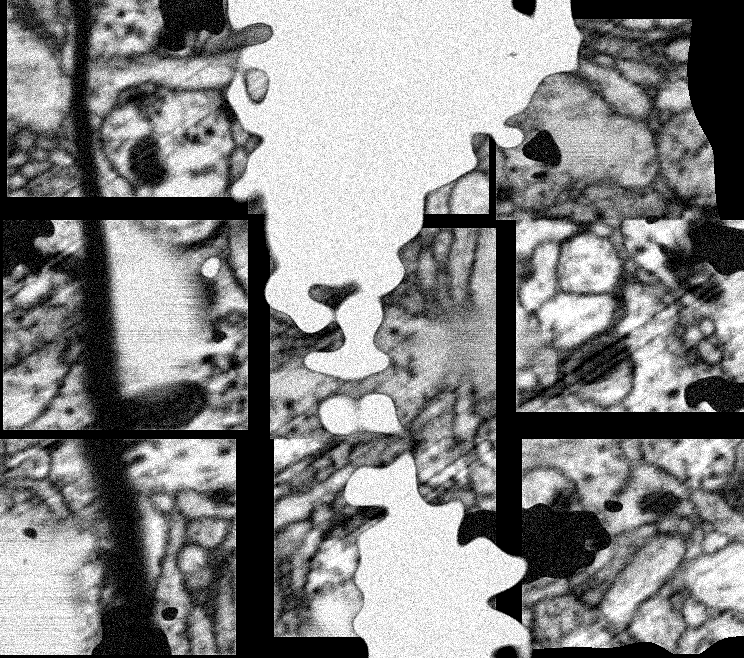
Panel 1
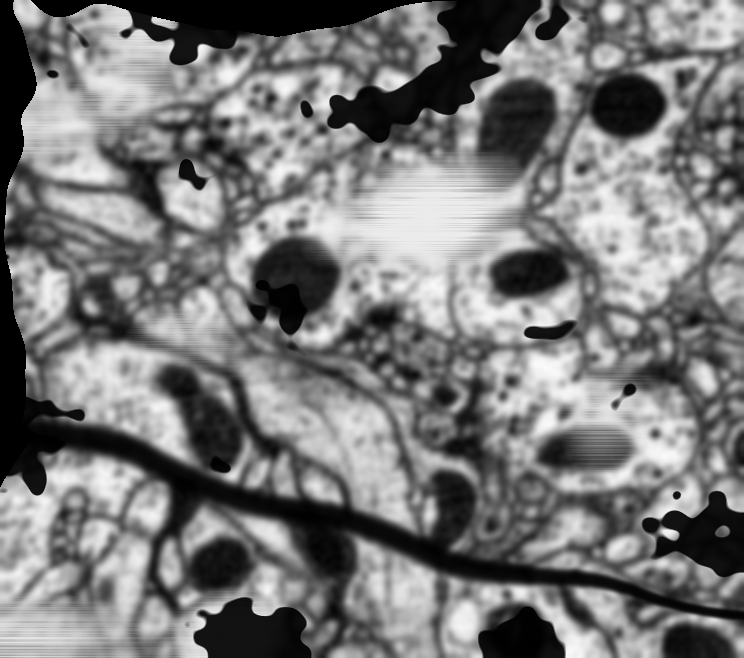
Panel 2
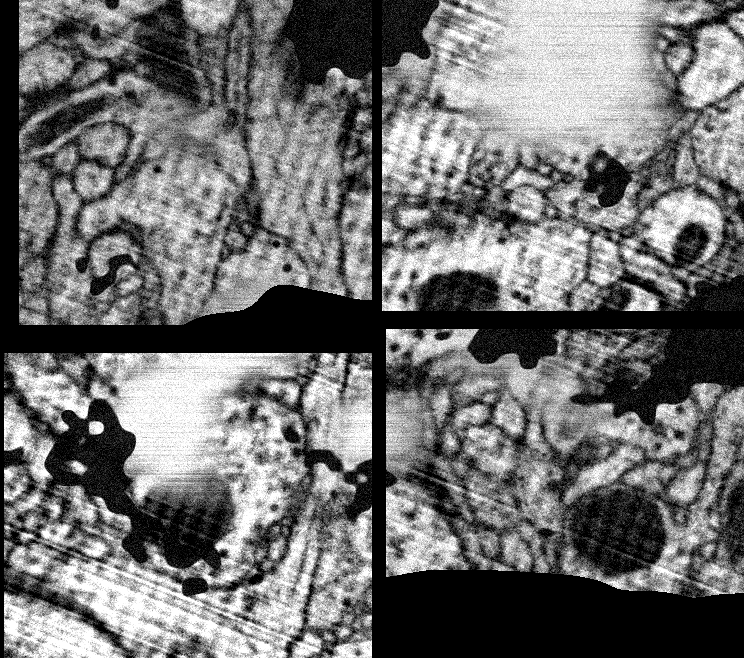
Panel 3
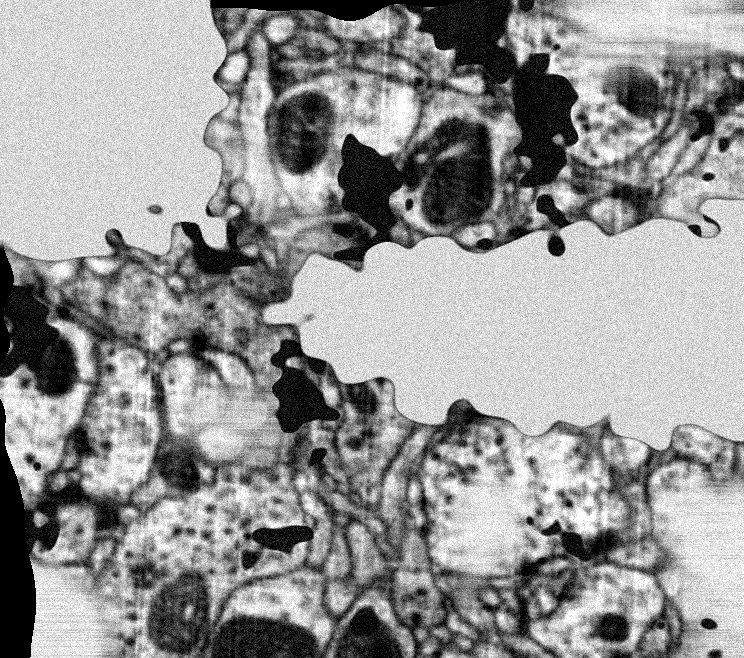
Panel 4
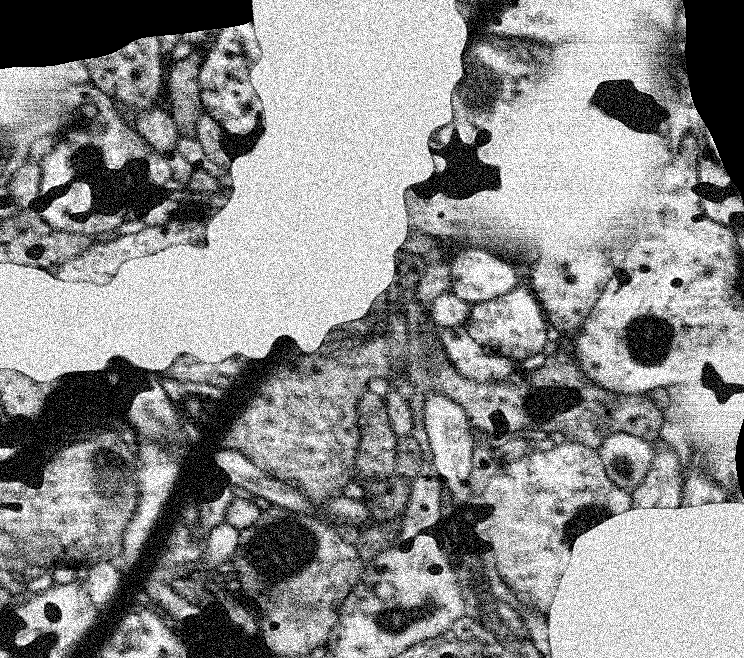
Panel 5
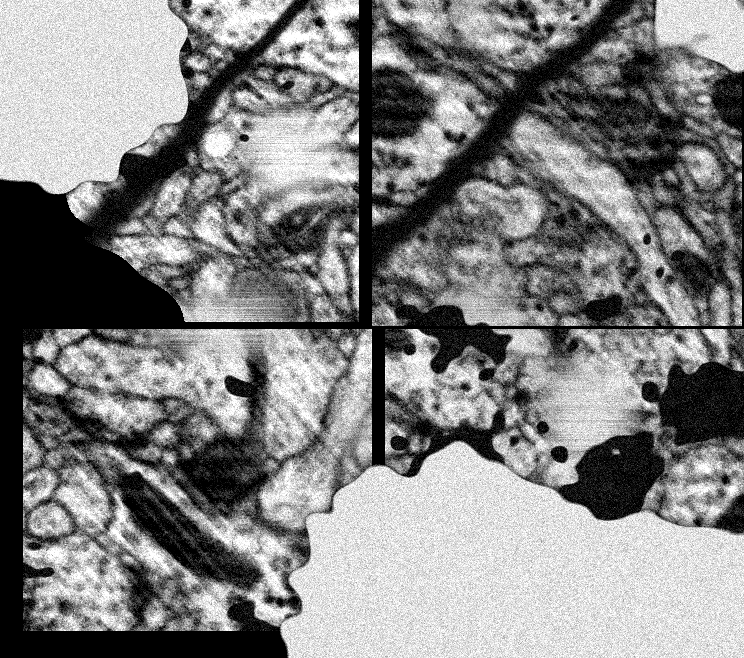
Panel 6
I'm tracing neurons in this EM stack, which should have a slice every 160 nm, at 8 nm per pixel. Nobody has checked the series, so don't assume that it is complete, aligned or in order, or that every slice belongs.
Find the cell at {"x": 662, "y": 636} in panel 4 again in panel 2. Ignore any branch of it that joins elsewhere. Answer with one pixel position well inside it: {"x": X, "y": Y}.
{"x": 170, "y": 568}

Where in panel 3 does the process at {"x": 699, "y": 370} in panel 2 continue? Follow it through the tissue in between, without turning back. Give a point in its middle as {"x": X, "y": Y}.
{"x": 605, "y": 270}

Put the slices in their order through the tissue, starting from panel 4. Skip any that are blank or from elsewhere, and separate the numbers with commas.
4, 5, 1, 6, 3, 2

